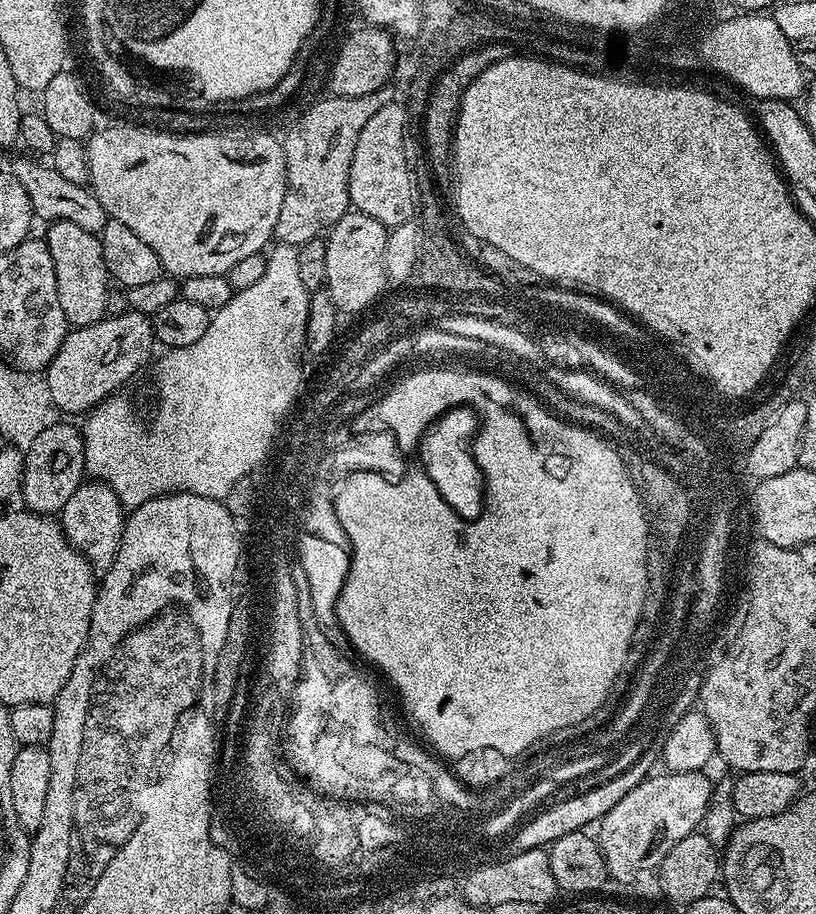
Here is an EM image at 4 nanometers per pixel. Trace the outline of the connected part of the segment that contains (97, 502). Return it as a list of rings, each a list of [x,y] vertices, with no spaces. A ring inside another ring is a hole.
[[[85,482],[74,490],[70,502],[58,513],[58,523],[64,531],[64,537],[92,566],[93,572],[103,574],[110,570],[114,558],[118,554],[118,546],[124,537],[124,521],[126,509],[121,504],[118,494],[103,482]]]

